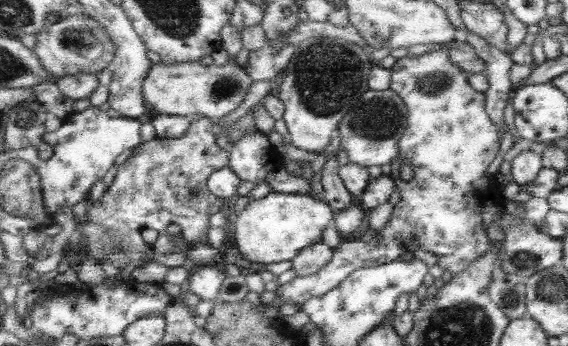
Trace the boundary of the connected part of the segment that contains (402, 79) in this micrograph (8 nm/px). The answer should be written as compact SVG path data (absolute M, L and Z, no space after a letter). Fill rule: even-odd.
M446 51L423 53L423 55L407 55L399 59L392 69L391 90L399 94L410 109L408 128L399 142L400 159L391 164L390 176L395 180L400 191L401 202L393 207L390 219L383 229L375 231L367 229L362 237L355 241L341 243L334 248L333 259L316 274L299 277L281 284L276 289L278 300L295 302L296 308L313 297L320 297L338 288L356 269L377 267L399 260L407 251L430 251L438 257L437 263L443 271L454 274L465 272L479 256L485 256L493 247L485 236L485 229L491 225L495 213L503 213L505 202L501 196L502 186L495 183L493 176L485 178L485 169L498 154L500 143L498 131L489 121L484 110L484 95L474 90L469 83L469 75L450 61ZM403 159L411 161L414 178L411 181L401 179Z

